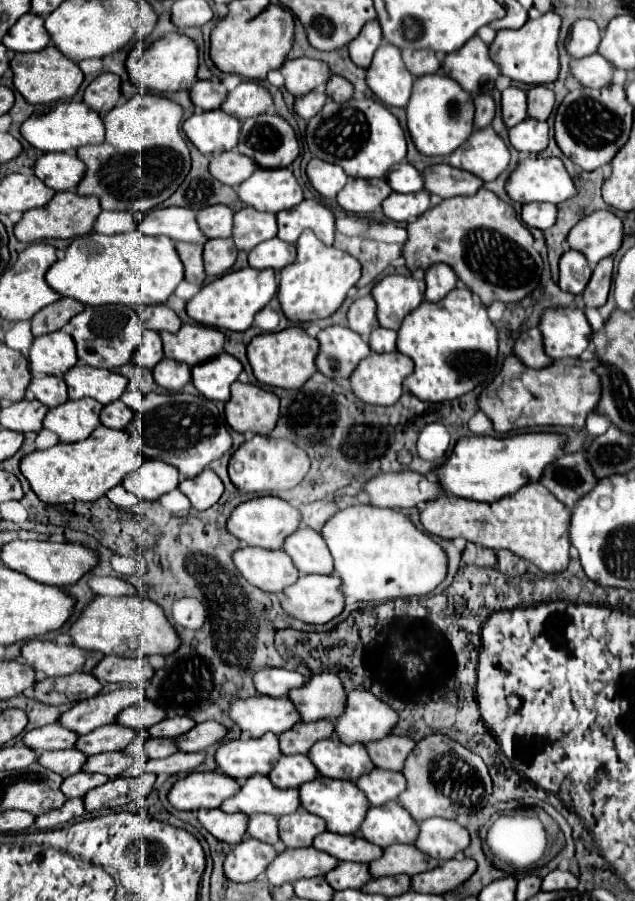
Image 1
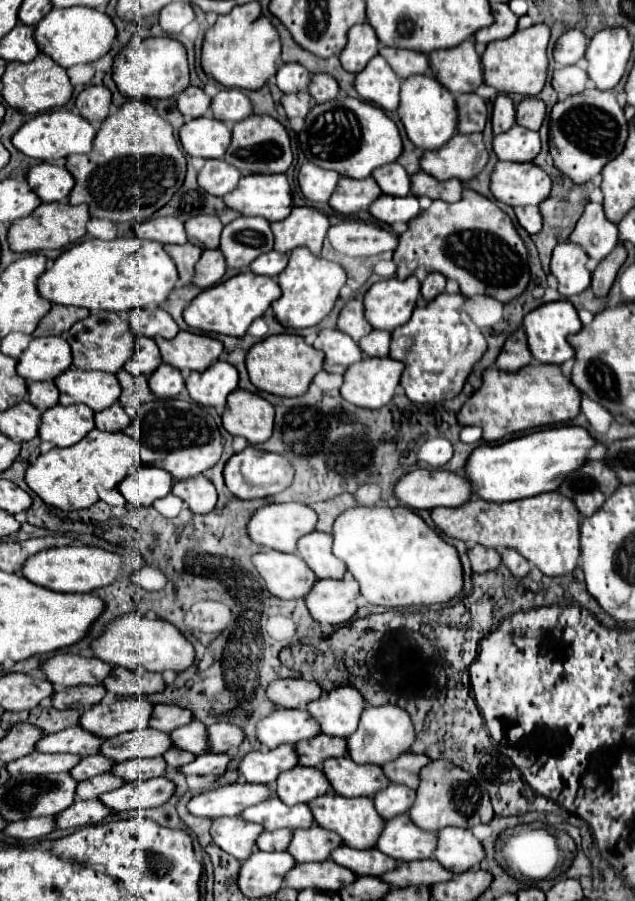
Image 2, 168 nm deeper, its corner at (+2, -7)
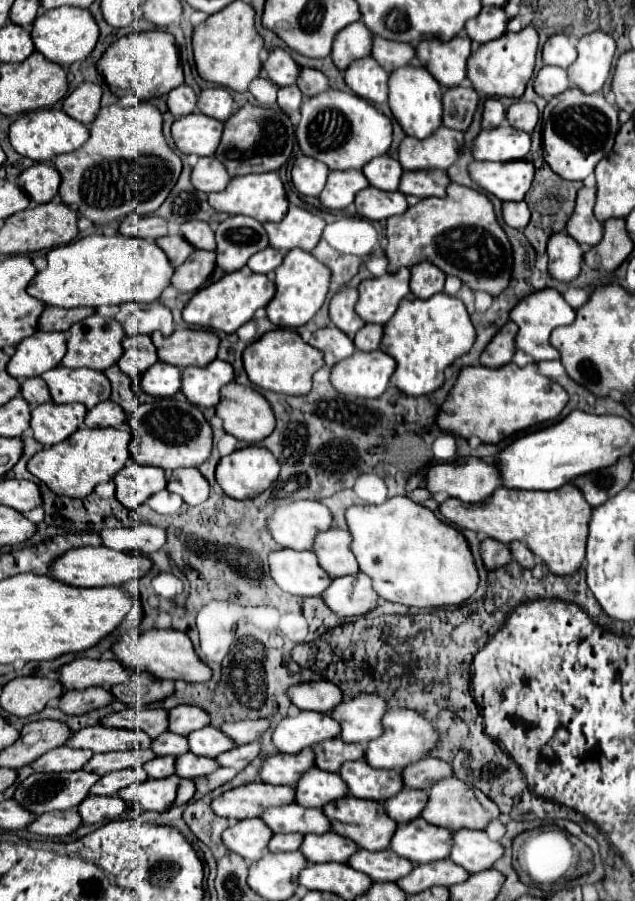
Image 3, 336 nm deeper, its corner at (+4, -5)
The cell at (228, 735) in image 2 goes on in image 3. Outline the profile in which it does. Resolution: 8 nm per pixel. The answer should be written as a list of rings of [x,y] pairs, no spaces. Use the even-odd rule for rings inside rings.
[[[242,720],[242,722],[224,722],[222,732],[230,736],[236,744],[248,744],[260,740],[260,736],[270,728],[268,720]]]

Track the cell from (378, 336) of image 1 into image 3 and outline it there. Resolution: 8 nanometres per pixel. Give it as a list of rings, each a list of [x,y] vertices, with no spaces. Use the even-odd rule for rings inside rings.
[[[366,324],[364,328],[360,328],[356,332],[354,346],[358,350],[370,352],[370,350],[376,350],[380,346],[380,340],[382,340],[382,326],[380,324]]]

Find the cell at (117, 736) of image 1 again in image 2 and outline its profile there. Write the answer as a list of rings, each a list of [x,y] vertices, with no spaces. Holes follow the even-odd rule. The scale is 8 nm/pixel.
[[[154,728],[124,732],[114,738],[106,738],[100,746],[100,754],[108,756],[114,762],[132,760],[132,758],[154,758],[162,756],[170,748],[170,736]]]

